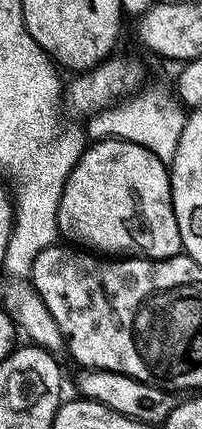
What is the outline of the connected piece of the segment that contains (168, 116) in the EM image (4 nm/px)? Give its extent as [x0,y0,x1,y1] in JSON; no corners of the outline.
[86,86,186,162]

